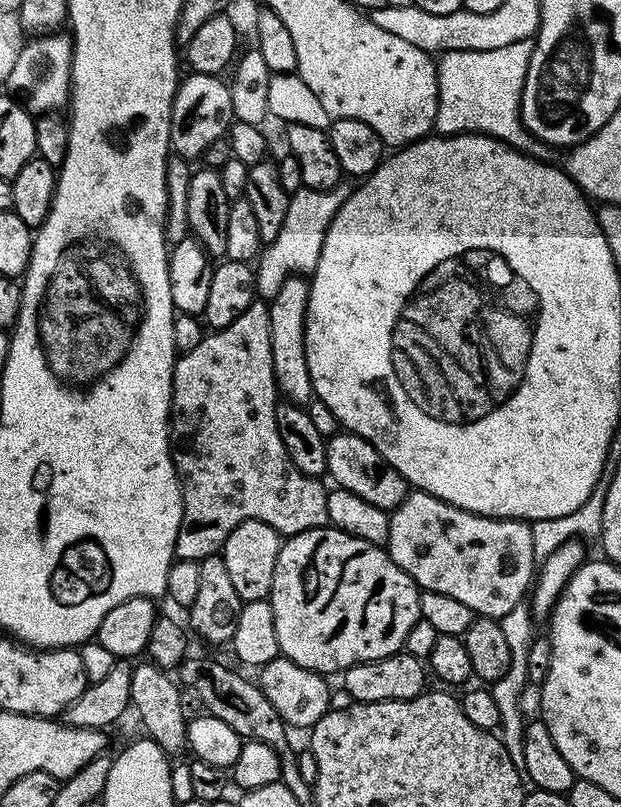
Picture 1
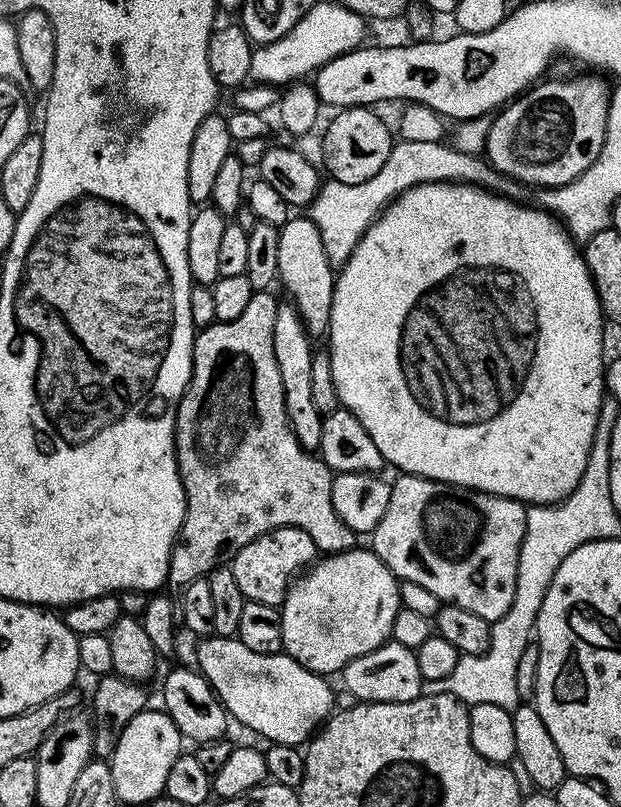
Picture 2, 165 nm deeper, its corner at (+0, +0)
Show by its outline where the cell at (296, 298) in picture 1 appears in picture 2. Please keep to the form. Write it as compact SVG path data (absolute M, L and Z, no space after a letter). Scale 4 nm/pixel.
M307 215L290 218L279 225L277 277L288 291L287 299L296 305L298 314L306 326L309 336L327 333L330 322L330 310L334 302L337 273L332 272L328 261L328 248L324 245L321 225L316 224Z

